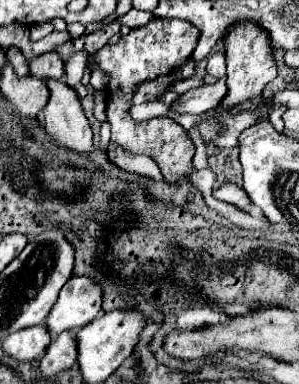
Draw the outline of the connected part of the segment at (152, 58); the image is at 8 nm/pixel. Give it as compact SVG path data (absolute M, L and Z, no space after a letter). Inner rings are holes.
M154 16L146 26L134 28L134 30L130 30L130 34L122 36L118 40L118 44L114 44L114 46L106 44L102 50L98 50L94 54L96 66L110 76L108 78L106 114L108 114L108 122L112 126L112 140L118 142L128 152L148 154L158 164L158 168L162 170L162 176L168 182L176 182L178 178L188 176L192 180L192 184L196 188L200 188L200 192L210 208L214 208L220 216L228 218L230 222L234 222L240 228L252 228L254 218L248 212L212 198L212 186L214 186L216 176L210 174L210 170L194 170L194 166L192 166L194 144L180 124L176 124L170 118L152 118L146 122L134 122L130 116L132 96L136 92L136 86L146 80L156 80L158 76L172 74L176 68L180 68L192 56L192 52L198 44L198 36L200 36L198 28L186 20Z

